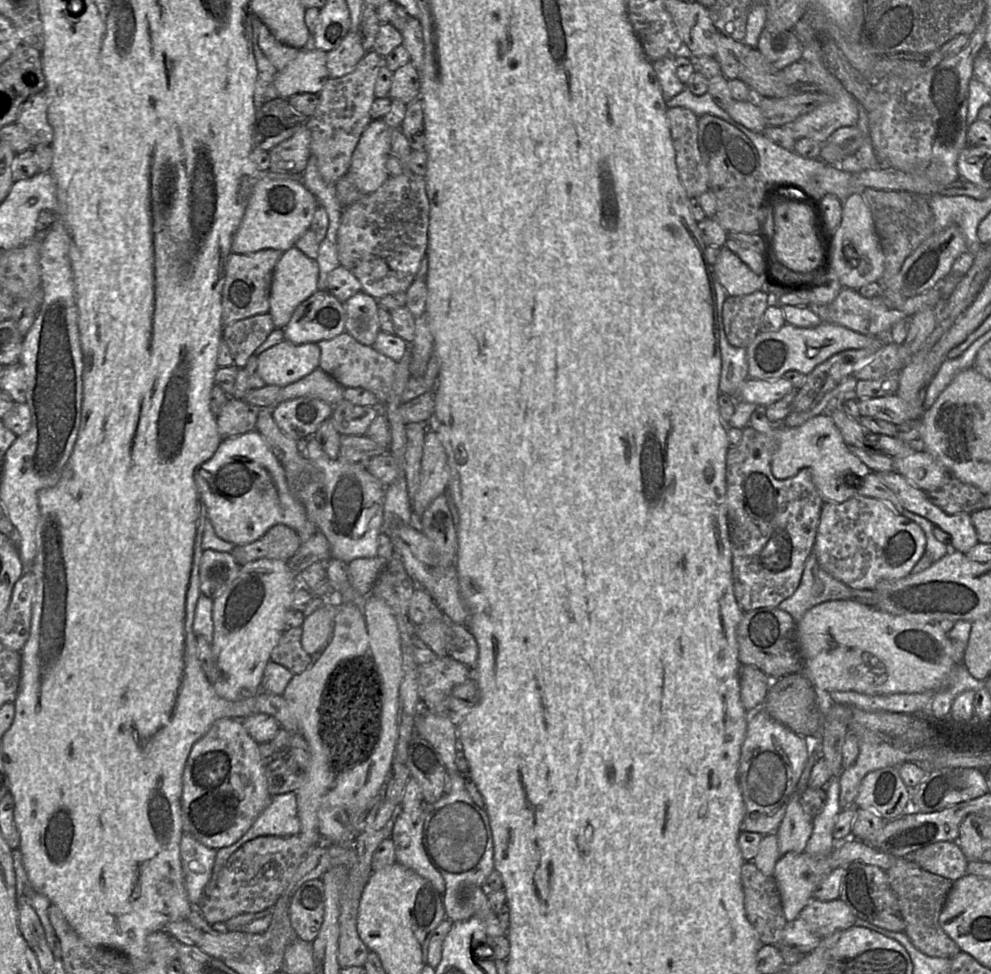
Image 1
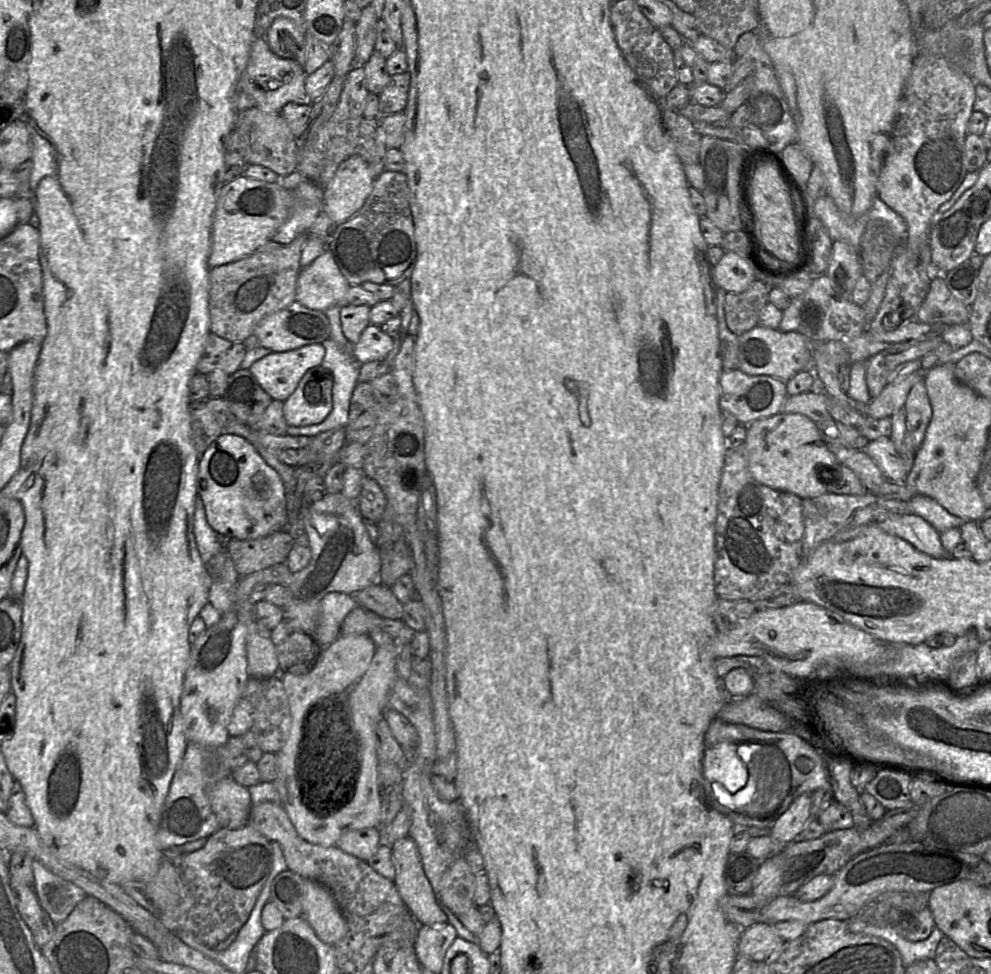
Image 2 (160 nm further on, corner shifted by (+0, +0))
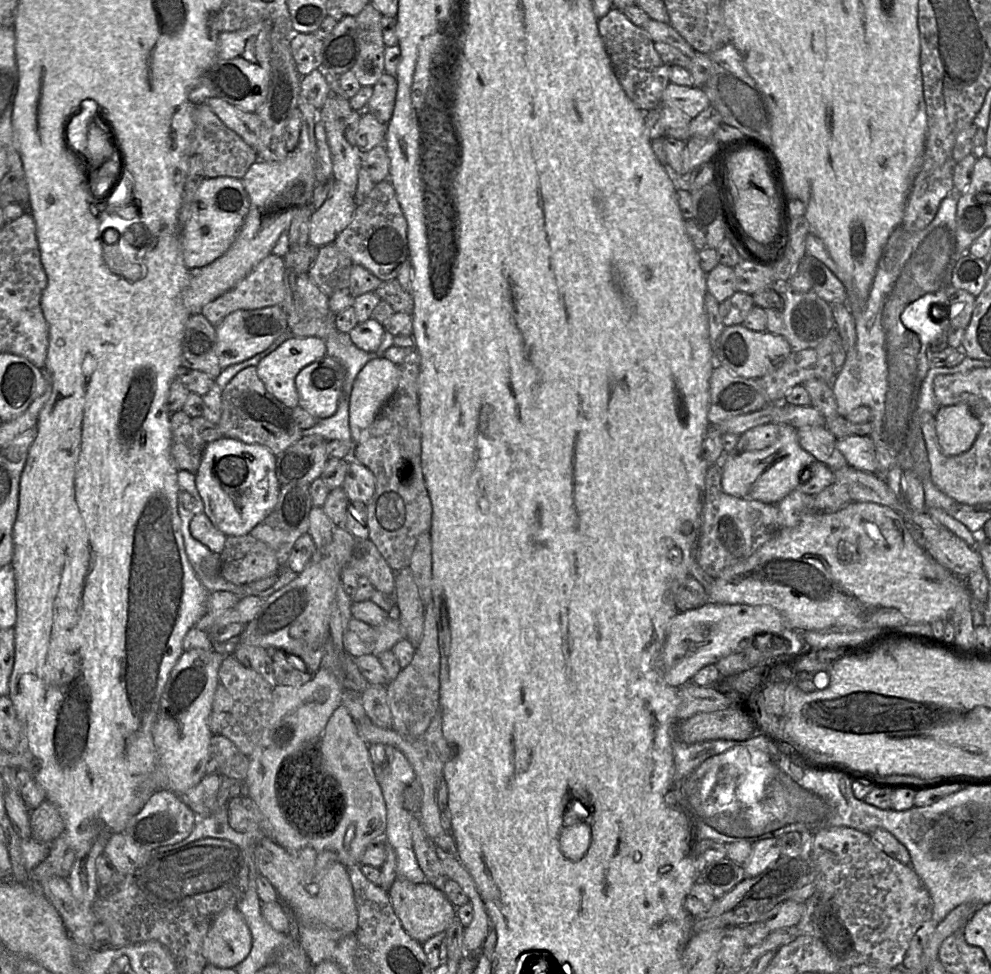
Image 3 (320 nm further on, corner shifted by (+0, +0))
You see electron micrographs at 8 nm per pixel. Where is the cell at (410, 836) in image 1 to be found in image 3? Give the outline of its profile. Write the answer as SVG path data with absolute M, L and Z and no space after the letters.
M397 877L389 890L389 897L395 914L406 933L421 945L434 935L445 931L456 918L456 907L443 891L431 883L412 883Z

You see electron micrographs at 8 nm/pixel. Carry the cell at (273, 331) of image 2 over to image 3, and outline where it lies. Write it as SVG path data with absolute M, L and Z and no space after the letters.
M281 305L255 310L236 310L227 315L216 331L216 353L222 369L265 351L280 335L289 331L287 315Z

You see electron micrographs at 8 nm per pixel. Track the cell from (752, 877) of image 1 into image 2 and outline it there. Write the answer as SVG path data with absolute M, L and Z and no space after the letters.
M747 854L729 855L724 869L726 894L736 896L751 894L758 867L759 865Z

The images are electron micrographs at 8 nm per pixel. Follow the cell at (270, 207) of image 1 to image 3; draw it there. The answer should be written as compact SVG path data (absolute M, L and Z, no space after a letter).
M204 178L180 211L179 240L186 267L201 268L221 257L233 244L249 208L249 196L241 179Z

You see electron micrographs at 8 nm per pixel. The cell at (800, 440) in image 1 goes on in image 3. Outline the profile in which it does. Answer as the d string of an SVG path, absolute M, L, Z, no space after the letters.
M766 423L741 434L736 447L723 455L722 489L737 498L775 504L799 486L802 469L815 461L801 447L797 428L786 423Z

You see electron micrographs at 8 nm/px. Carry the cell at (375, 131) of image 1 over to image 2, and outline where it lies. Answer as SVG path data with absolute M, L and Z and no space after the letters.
M358 154L342 161L324 187L322 211L335 223L348 220L364 204L375 178L368 163Z

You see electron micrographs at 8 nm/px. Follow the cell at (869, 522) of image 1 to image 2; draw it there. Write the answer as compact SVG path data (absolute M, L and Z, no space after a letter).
M889 511L886 514L879 514L874 523L888 534L905 540L916 550L930 557L948 556L941 544L940 533L920 516Z

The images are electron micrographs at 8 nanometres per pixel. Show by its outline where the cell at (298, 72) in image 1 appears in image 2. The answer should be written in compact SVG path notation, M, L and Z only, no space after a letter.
M256 37L251 46L248 63L238 80L237 92L250 96L255 107L260 110L277 113L289 102L312 103L305 89L306 77L303 66L294 60L277 56L269 48L265 37Z

